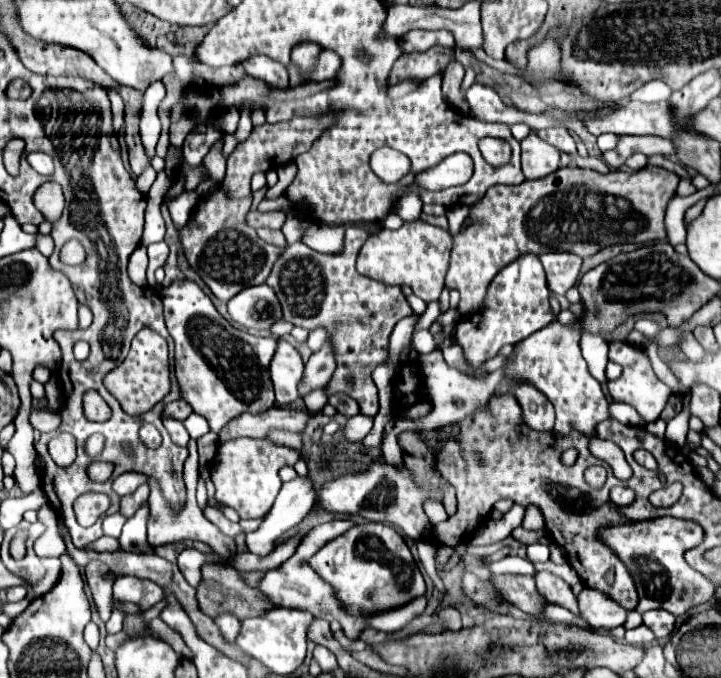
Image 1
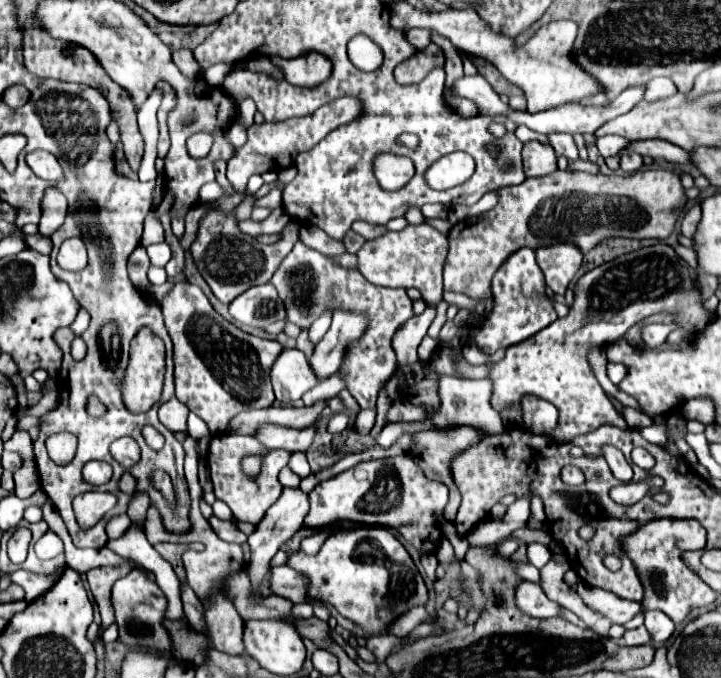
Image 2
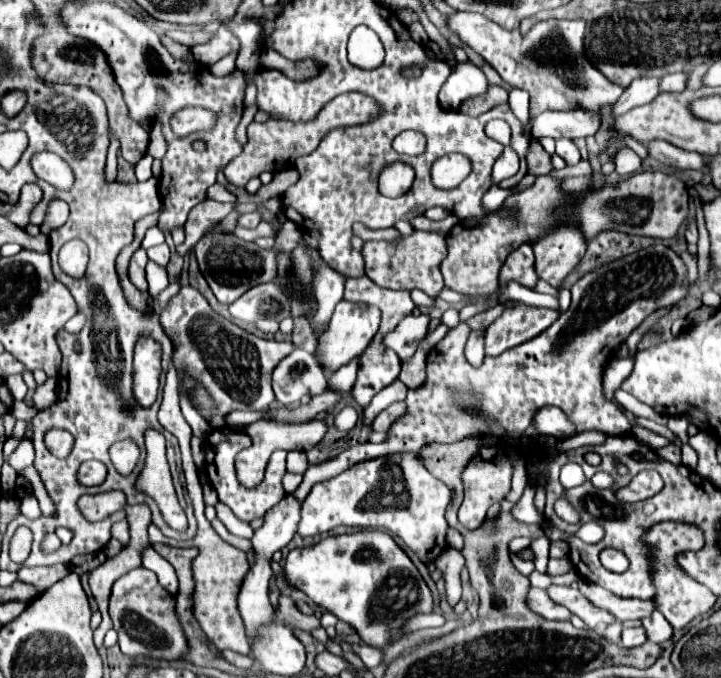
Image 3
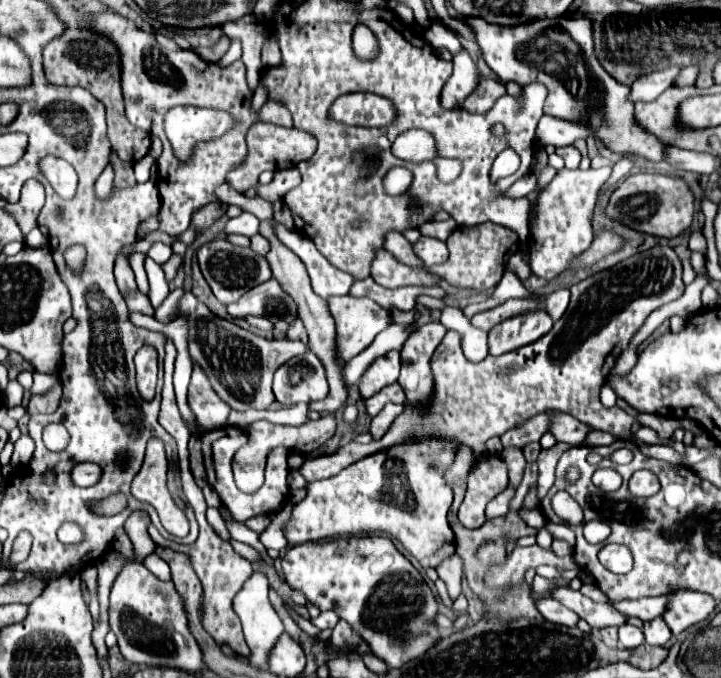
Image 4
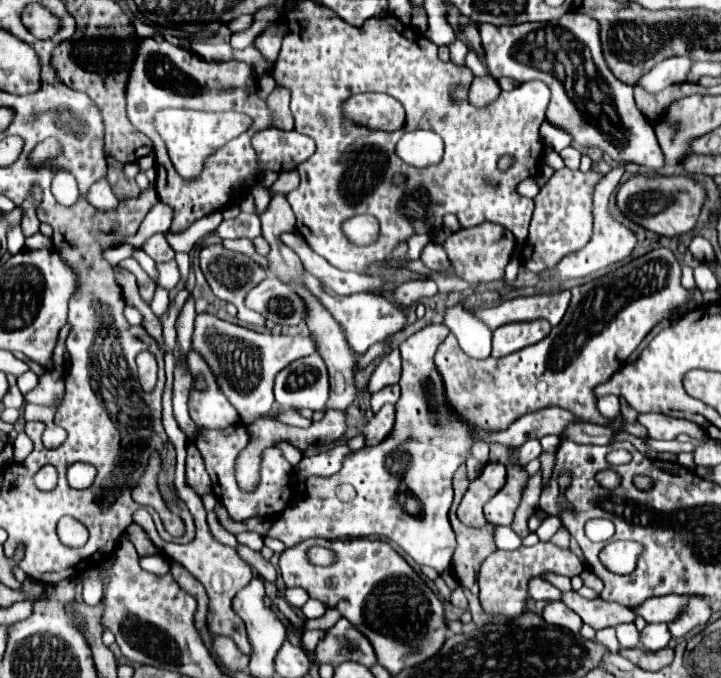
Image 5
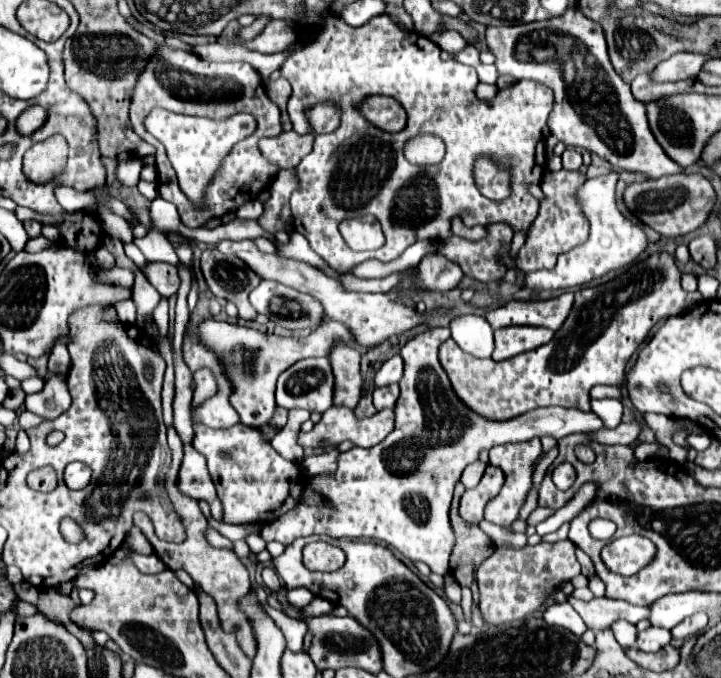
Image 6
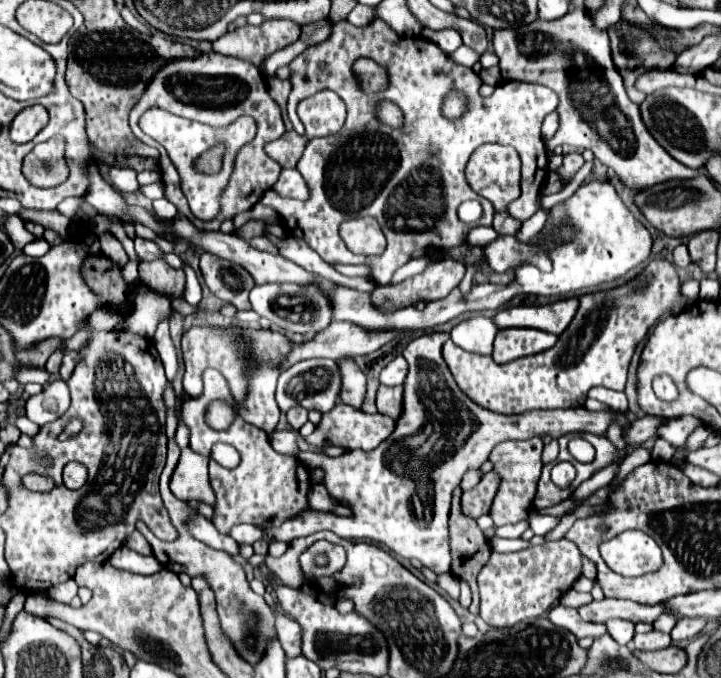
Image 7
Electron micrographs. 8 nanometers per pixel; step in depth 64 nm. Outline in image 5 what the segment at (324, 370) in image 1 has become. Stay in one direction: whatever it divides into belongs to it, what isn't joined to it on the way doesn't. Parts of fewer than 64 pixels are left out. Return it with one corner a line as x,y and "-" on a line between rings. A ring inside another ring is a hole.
304,272
304,282
312,290
312,294
316,294
320,298
320,302
328,308
328,312
334,316
334,320
344,328
344,336
346,336
350,348
356,352
356,356
364,354
374,342
384,340
386,336
390,336
390,334
394,334
394,332
404,328
404,322
406,322
404,312
398,306
394,306
390,300
386,300
386,298
372,296
372,294
340,296
340,294
334,294
332,290
322,288
318,284
318,280
314,276
310,276
308,272

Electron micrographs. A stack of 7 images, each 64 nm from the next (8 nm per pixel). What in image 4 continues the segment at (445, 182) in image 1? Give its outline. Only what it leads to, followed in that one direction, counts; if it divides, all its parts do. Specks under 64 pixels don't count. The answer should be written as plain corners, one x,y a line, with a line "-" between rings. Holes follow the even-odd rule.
438,158
436,160
436,176
440,182
452,182
460,176
460,172
462,172
460,160
452,160
452,158

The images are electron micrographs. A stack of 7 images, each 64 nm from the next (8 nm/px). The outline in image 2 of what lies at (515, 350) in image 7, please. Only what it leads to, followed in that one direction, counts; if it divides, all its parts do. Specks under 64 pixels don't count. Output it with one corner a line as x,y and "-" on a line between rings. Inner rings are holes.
530,248
514,252
502,264
502,268
496,272
492,280
492,298
494,302
490,316
484,318
480,324
468,326
468,340
476,340
476,344
480,344
480,350
484,354
494,354
500,348
518,344
534,336
536,332
540,332
558,318
552,300
546,296
544,274
540,272
540,266
536,264
536,254

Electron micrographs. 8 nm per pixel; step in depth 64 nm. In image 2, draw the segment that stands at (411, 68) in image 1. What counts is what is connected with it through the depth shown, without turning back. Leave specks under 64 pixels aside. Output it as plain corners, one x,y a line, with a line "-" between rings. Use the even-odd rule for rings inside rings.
430,44
424,50
418,50
416,56
410,56
400,66
396,66
396,82
398,84
416,84
428,76
428,72
438,66
442,60
442,50
436,44

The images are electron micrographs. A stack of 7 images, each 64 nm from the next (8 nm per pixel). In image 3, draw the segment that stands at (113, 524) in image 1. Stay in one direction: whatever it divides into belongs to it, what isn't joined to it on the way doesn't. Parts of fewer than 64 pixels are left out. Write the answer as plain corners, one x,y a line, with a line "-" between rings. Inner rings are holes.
126,518
120,520
120,522
116,522
116,524
112,526
112,538
118,538
120,542
128,544
128,540
130,540
130,530
128,530
128,520
126,520

